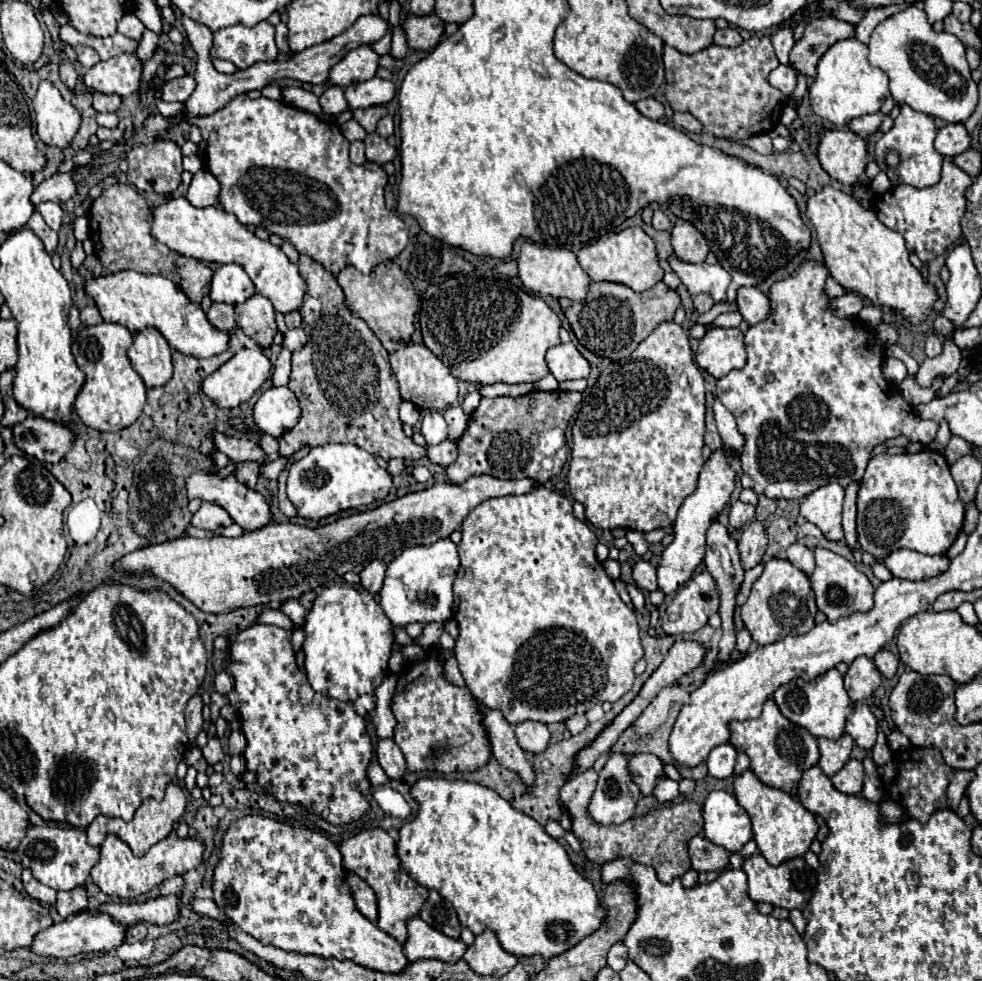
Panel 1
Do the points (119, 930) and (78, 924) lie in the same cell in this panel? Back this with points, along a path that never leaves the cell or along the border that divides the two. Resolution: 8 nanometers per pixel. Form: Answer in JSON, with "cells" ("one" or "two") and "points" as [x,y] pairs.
{"cells":"one","points":[[98,926]]}

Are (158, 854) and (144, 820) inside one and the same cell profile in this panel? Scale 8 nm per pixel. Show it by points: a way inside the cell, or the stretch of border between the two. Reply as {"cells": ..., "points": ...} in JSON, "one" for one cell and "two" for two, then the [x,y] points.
{"cells":"two","points":[[100,848],[107,835],[116,835],[121,841],[129,845],[131,851],[137,857],[143,857],[153,845],[156,845],[159,841],[173,833]]}

